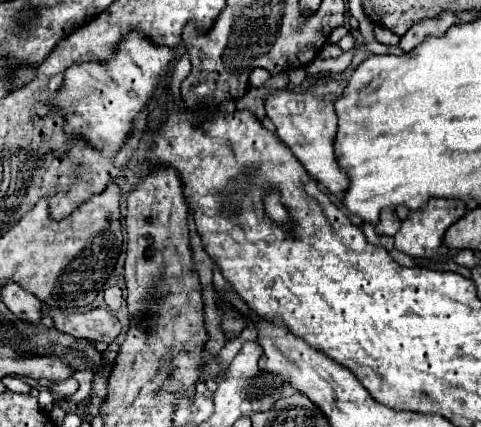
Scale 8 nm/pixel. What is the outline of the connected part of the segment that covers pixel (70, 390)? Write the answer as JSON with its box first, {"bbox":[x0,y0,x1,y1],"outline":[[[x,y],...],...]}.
{"bbox":[50,378,78,394],"outline":[[[68,378],[62,382],[54,382],[50,390],[54,390],[54,394],[74,394],[78,390],[78,382],[74,378]]]}

